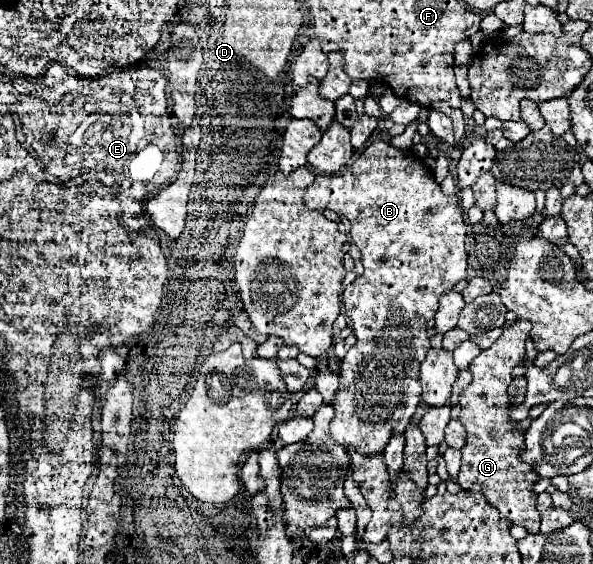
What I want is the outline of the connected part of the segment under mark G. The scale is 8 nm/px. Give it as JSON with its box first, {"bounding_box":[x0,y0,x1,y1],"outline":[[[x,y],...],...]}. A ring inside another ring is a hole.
{"bounding_box":[457,321,541,533],"outline":[[[517,321],[515,325],[507,327],[489,349],[475,357],[469,367],[473,381],[459,395],[459,419],[467,429],[467,443],[461,449],[463,463],[457,483],[467,491],[483,493],[487,501],[491,501],[491,505],[497,507],[513,525],[525,527],[527,533],[539,533],[541,515],[535,507],[537,495],[531,491],[533,483],[539,481],[539,475],[535,475],[533,467],[527,467],[527,463],[521,461],[523,433],[515,431],[511,427],[511,419],[507,417],[507,387],[511,383],[511,369],[523,361],[529,331],[529,321]]]}

